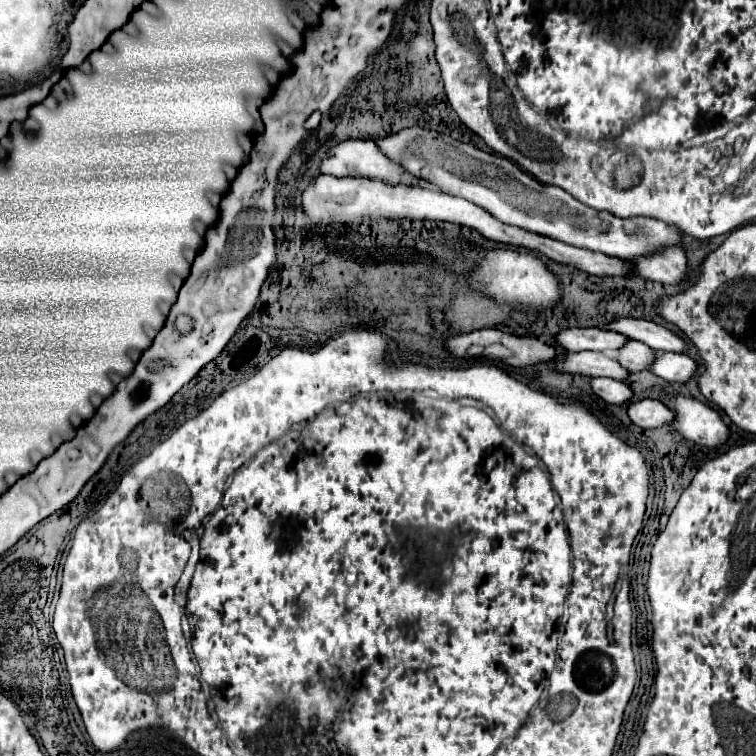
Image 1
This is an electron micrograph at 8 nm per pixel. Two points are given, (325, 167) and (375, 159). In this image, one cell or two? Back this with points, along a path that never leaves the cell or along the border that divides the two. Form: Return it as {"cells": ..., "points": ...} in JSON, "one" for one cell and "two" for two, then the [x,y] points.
{"cells":"one","points":[[356,159]]}

